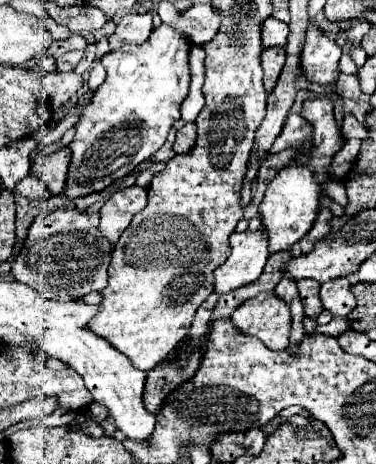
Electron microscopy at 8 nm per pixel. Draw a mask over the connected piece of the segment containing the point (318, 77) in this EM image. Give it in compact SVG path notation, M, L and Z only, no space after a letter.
M308 23L304 49L300 55L300 69L306 81L316 85L334 85L340 77L339 61L342 50L334 40Z

